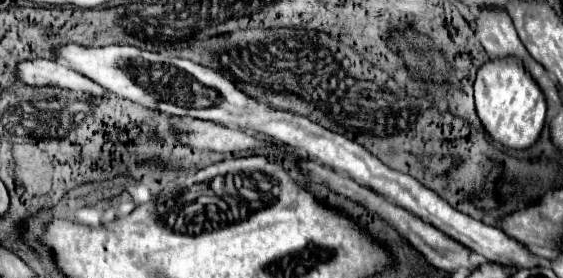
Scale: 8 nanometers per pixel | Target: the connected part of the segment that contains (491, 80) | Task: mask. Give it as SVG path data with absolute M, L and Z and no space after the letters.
M515 57L489 59L477 69L475 105L485 131L511 149L531 147L545 123L545 95L529 71L515 61Z

